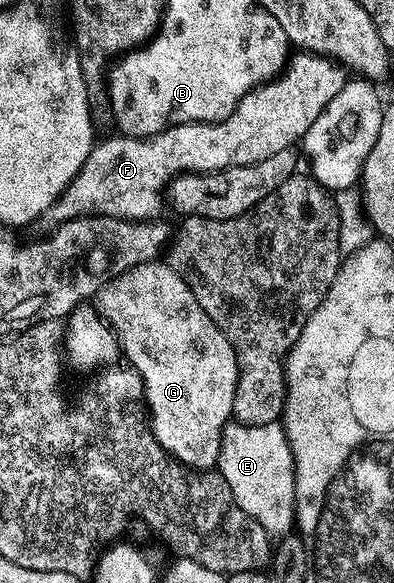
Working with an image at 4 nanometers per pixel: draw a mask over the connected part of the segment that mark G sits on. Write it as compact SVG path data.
M152 259L147 262L132 265L131 268L124 268L122 271L119 271L121 272L119 274L116 272L114 276L104 281L103 285L96 291L93 298L93 308L96 314L109 326L118 348L121 350L121 353L127 356L128 363L135 368L134 376L143 383L142 396L145 398L145 402L147 401L148 411L151 412L149 432L158 445L158 448L162 450L164 454L174 458L175 461L177 459L181 464L188 465L189 468L195 469L191 471L211 471L216 468L219 460L219 448L223 442L223 429L233 417L233 395L237 387L239 368L235 362L235 352L231 346L231 341L225 339L223 332L213 323L213 319L209 319L209 315L205 315L201 303L197 303L193 291L183 282L181 274L170 264L164 263L164 265L162 265L161 262L162 260Z

